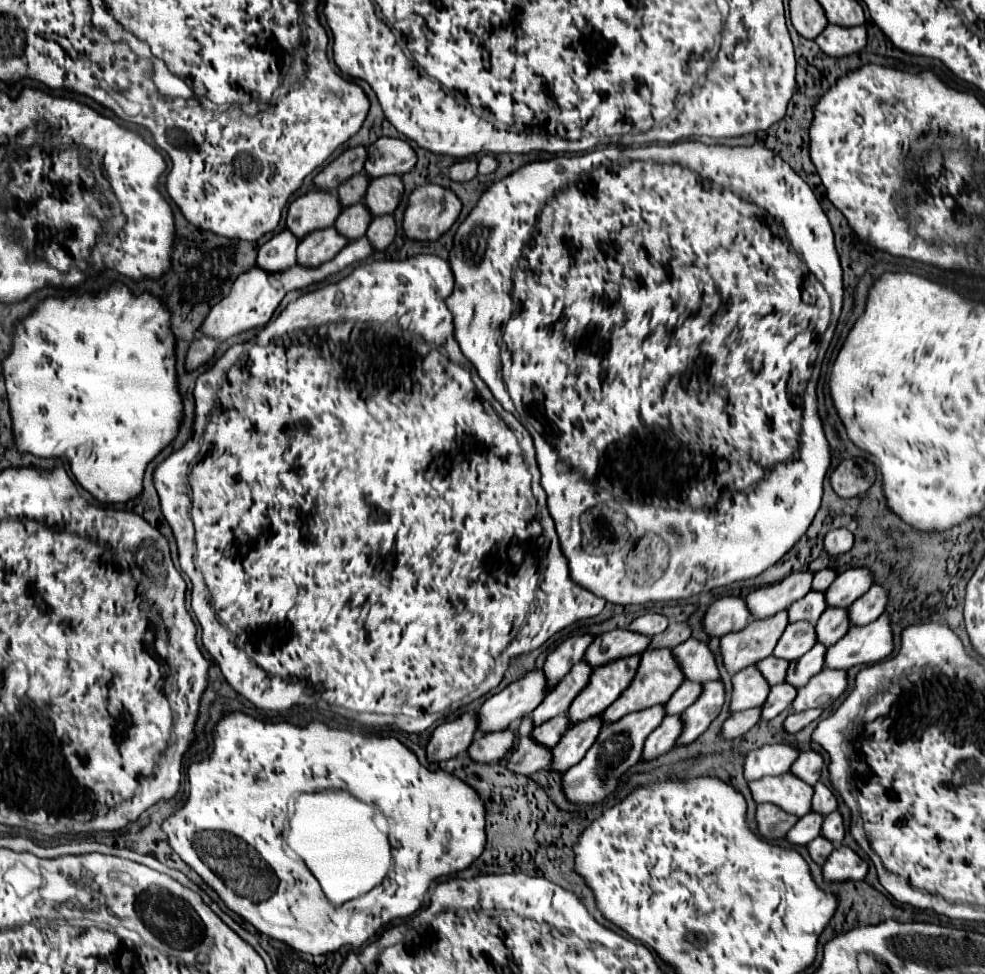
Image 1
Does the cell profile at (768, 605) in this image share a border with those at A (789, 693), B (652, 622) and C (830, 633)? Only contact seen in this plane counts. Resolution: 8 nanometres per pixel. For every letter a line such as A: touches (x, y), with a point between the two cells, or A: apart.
A: apart
B: apart
C: apart

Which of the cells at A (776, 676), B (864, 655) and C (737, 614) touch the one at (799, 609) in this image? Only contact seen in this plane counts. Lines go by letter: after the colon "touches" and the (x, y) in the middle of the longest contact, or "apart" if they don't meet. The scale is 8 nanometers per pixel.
A: apart
B: apart
C: apart

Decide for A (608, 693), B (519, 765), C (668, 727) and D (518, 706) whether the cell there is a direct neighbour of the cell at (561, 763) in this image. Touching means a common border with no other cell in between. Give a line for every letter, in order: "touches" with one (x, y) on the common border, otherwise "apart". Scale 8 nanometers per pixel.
A: touches (585, 720)
B: touches (550, 759)
C: apart
D: apart

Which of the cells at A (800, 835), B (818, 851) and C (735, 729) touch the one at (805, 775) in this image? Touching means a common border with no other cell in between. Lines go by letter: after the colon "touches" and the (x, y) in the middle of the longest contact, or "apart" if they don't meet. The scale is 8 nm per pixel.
A: apart
B: apart
C: apart

